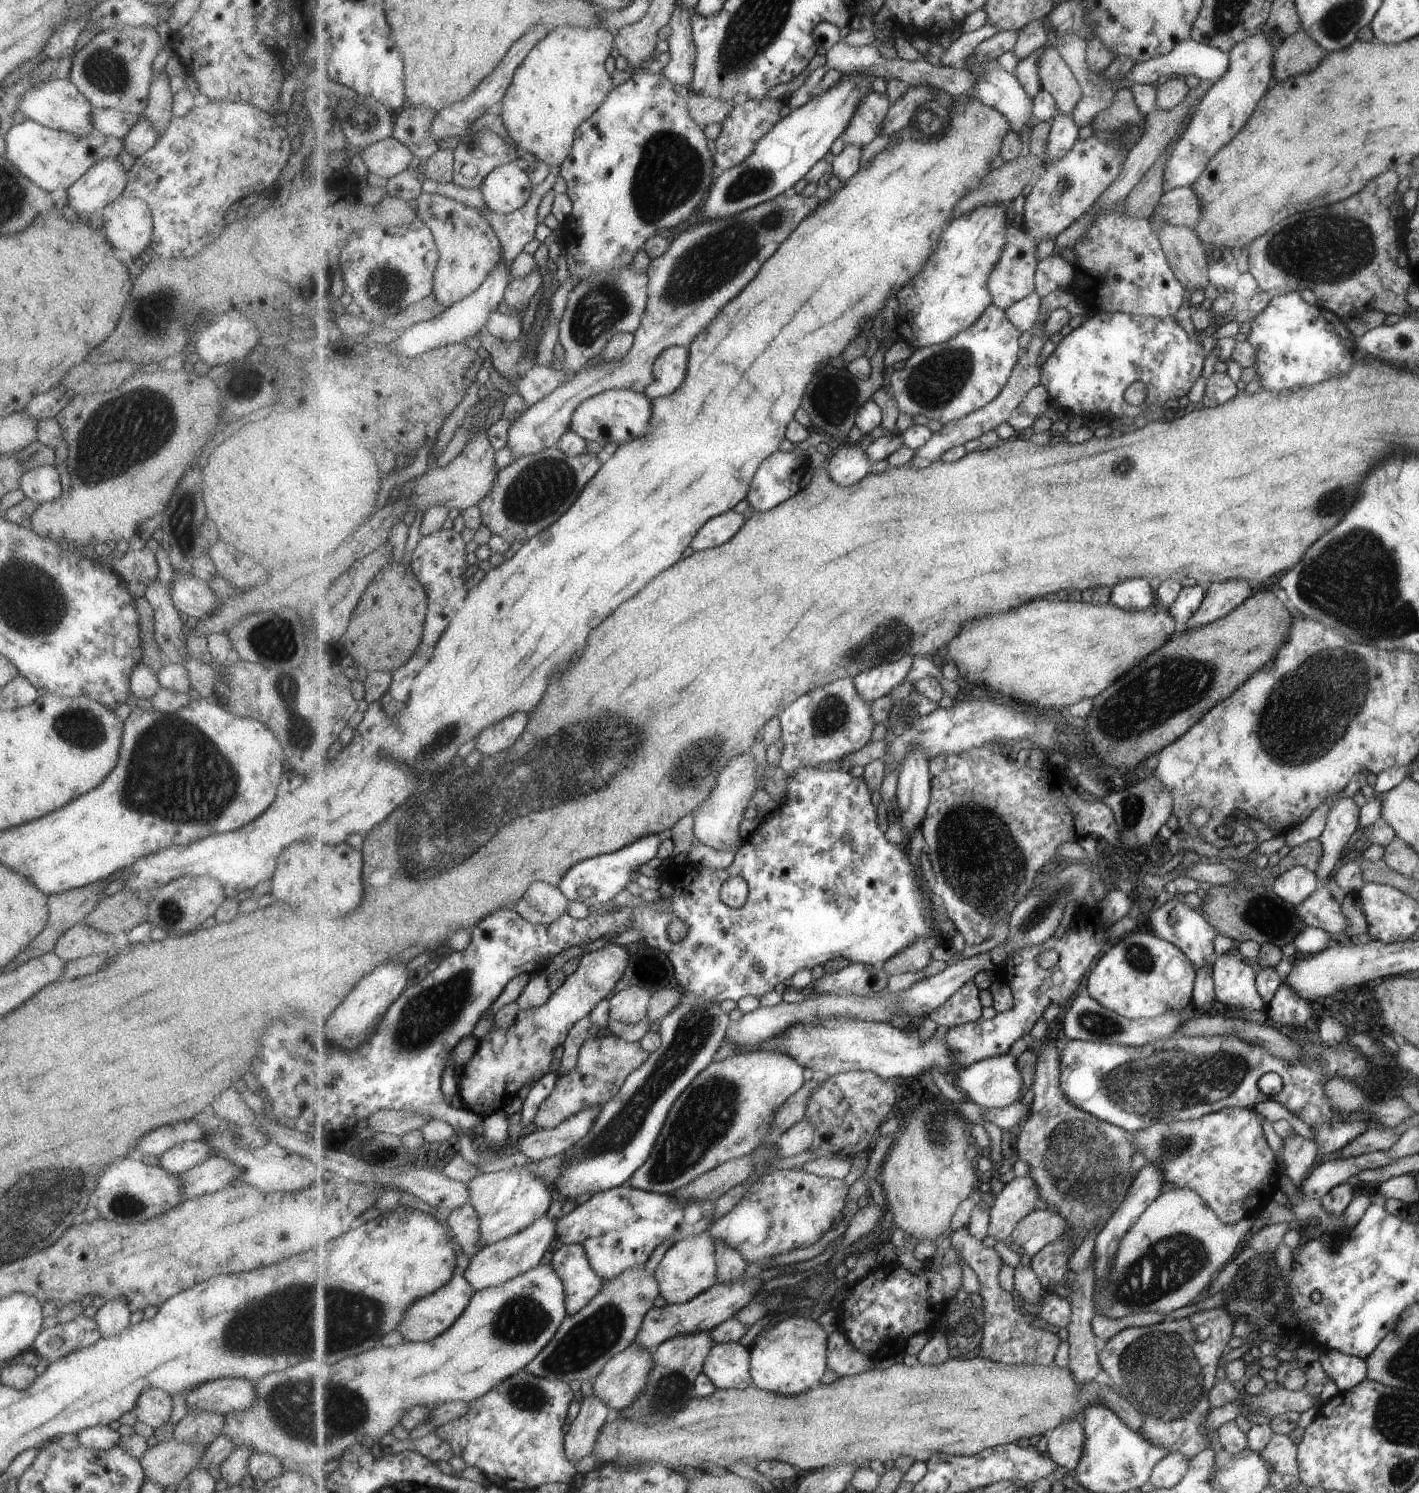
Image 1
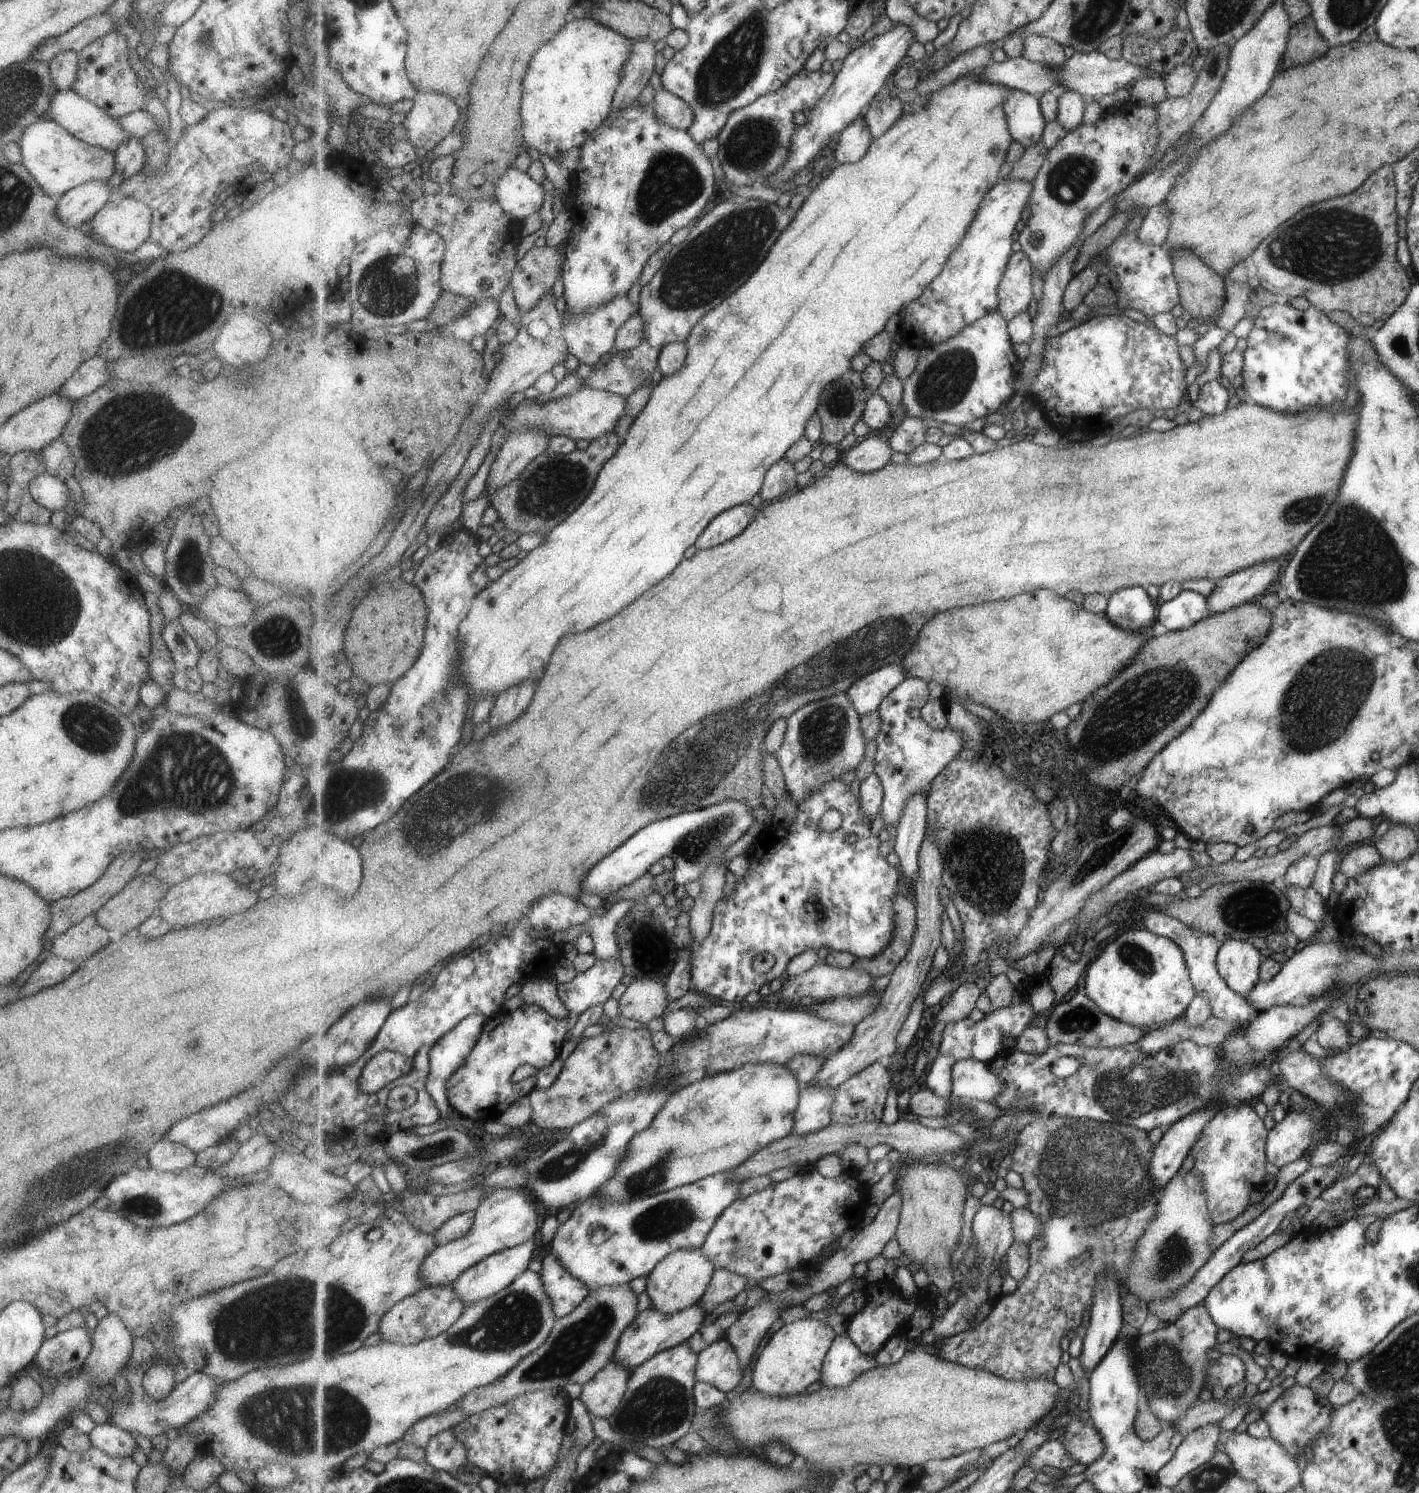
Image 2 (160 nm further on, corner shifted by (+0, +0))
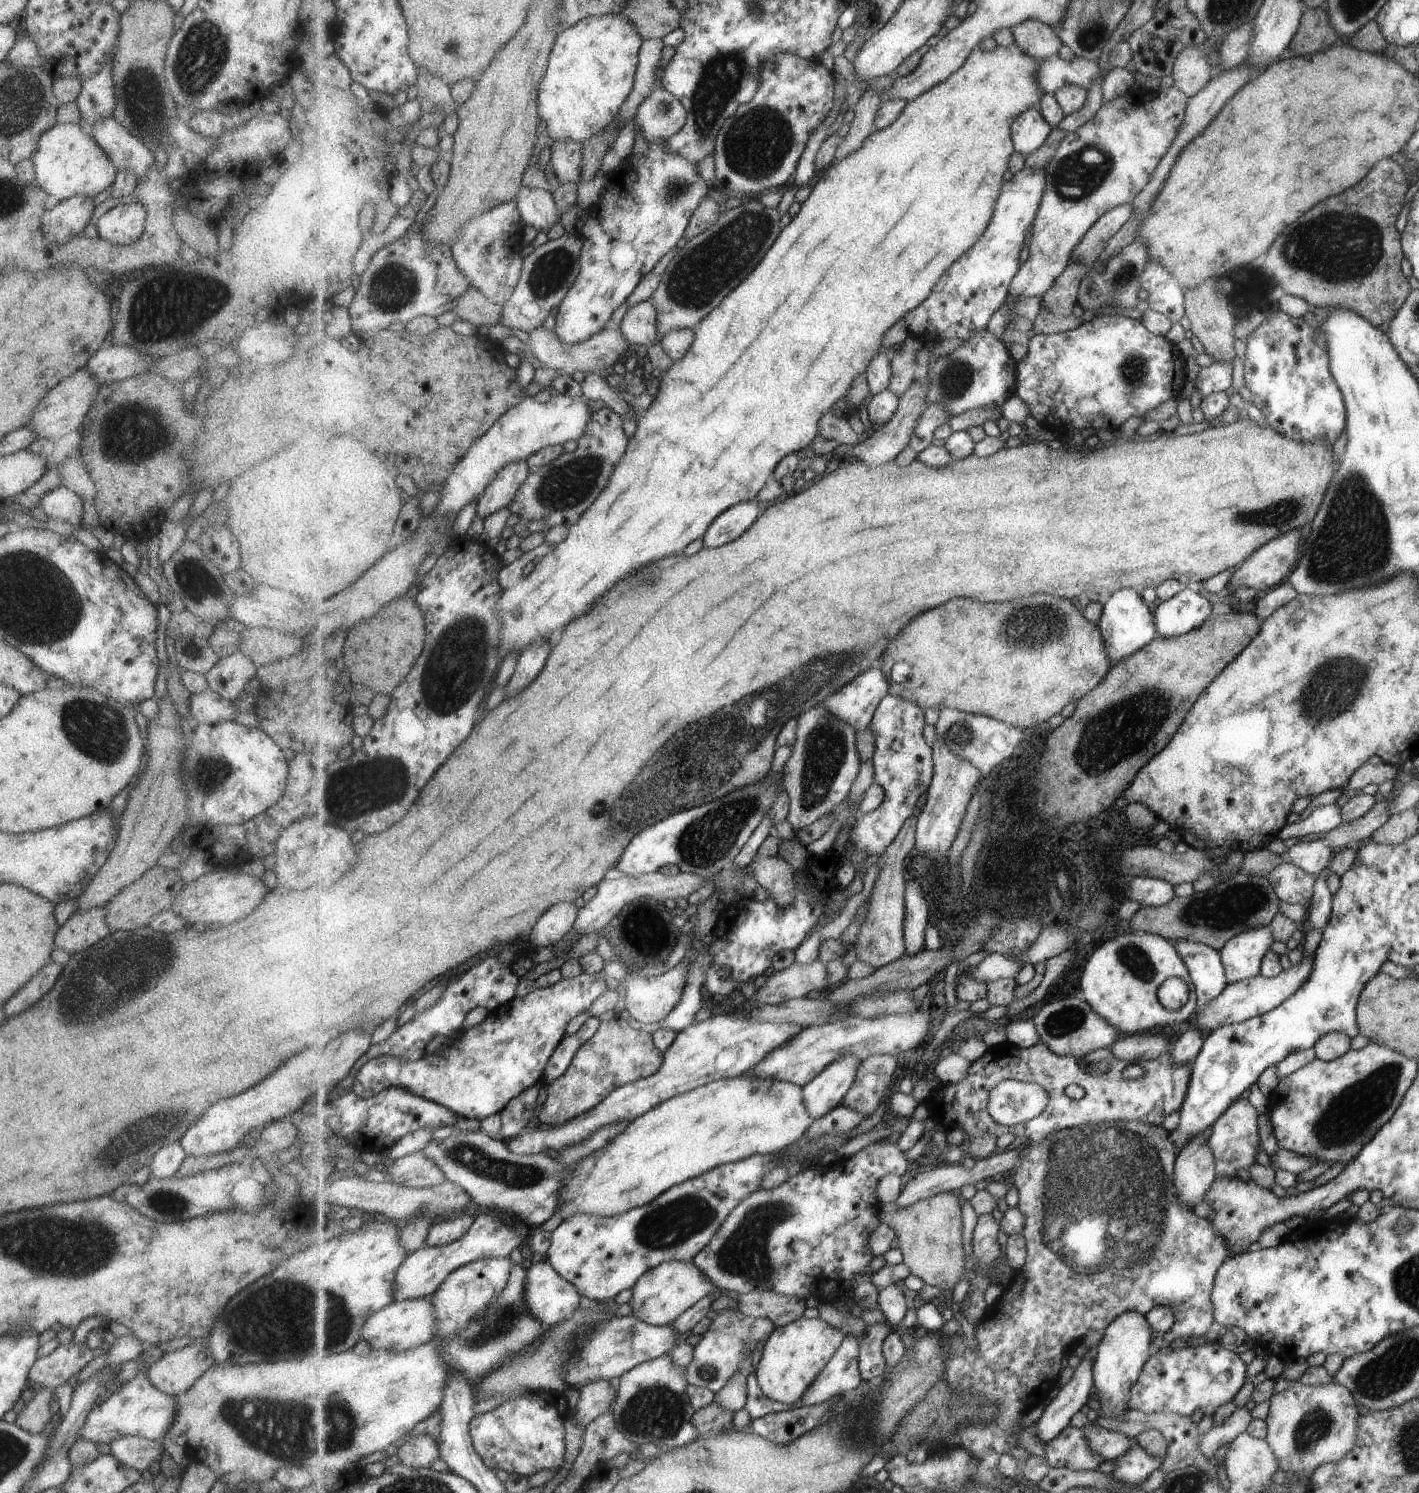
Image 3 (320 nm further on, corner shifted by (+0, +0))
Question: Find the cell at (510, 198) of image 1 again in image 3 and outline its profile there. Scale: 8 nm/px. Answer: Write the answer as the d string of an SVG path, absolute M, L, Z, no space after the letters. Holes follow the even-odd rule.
M523 184L518 192L517 202L524 220L523 225L547 232L559 222L561 213L551 191L529 188Z

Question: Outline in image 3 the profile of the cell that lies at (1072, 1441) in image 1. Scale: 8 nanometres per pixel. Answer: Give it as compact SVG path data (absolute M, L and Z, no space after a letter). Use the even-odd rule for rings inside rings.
M1087 1422L1084 1429L1090 1445L1106 1460L1117 1460L1130 1451L1132 1440L1120 1432L1099 1427L1094 1422Z

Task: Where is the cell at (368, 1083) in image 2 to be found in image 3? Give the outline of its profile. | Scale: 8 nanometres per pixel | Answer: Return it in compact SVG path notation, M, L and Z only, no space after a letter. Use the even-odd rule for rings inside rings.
M583 971L579 976L575 978L562 978L558 983L553 986L548 986L547 988L532 990L525 998L513 999L511 1002L504 1004L501 1008L491 1011L489 1016L473 1026L473 1028L468 1028L467 1030L459 1030L459 1034L455 1036L451 1046L443 1051L441 1054L425 1054L421 1058L414 1061L404 1061L399 1057L395 1058L389 1055L380 1056L370 1060L362 1069L359 1076L356 1078L356 1083L354 1084L354 1092L357 1093L362 1099L368 1099L371 1097L376 1098L376 1096L382 1096L383 1092L391 1088L401 1088L405 1089L417 1096L426 1098L427 1100L442 1104L447 1108L450 1108L453 1112L456 1112L459 1116L465 1116L467 1118L475 1118L475 1120L481 1121L488 1116L500 1113L509 1104L509 1101L516 1096L519 1096L524 1090L527 1090L533 1084L537 1084L544 1080L545 1069L549 1064L549 1060L553 1056L555 1049L559 1046L559 1043L566 1037L566 1030L568 1024L576 1017L585 1012L592 1004L595 1002L602 994L605 994L609 990L607 986L607 980L605 980L604 972L601 973L586 973Z

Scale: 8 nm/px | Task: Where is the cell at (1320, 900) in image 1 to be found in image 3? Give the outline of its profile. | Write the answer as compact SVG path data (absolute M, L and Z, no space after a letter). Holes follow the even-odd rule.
M1279 863L1267 874L1278 900L1299 903L1304 906L1310 901L1317 875L1310 875L1297 868L1293 863Z

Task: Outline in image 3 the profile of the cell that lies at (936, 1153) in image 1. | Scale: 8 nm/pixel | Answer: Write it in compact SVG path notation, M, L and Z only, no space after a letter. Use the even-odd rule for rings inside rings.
M939 1193L914 1205L901 1207L892 1218L898 1234L896 1245L903 1254L904 1264L923 1283L938 1286L941 1290L953 1290L953 1286L967 1274L961 1200L955 1193Z

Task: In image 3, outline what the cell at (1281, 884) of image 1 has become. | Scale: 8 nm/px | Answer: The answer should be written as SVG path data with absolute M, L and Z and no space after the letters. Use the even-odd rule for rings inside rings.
M1323 839L1296 842L1288 848L1291 863L1303 872L1317 876L1327 871L1328 862L1333 853Z

